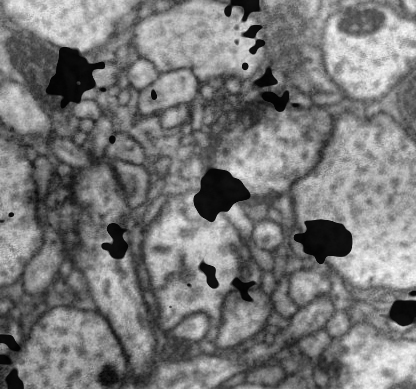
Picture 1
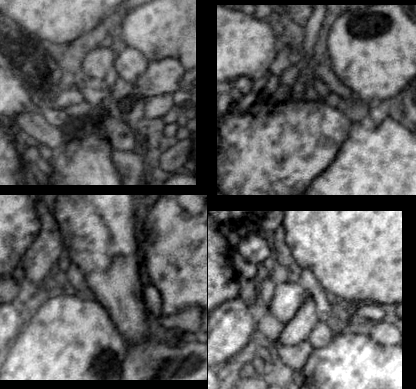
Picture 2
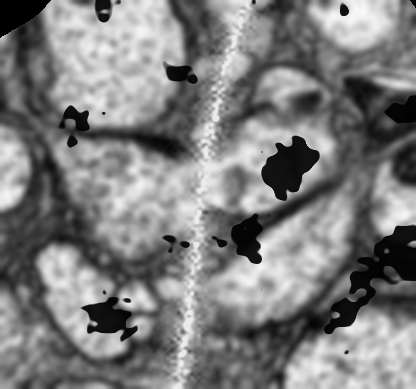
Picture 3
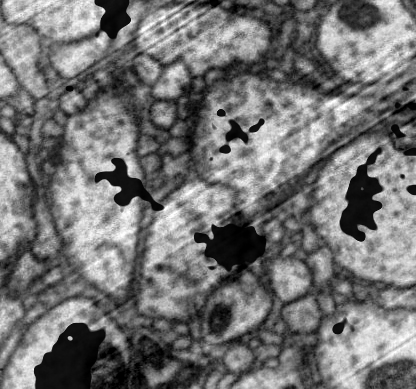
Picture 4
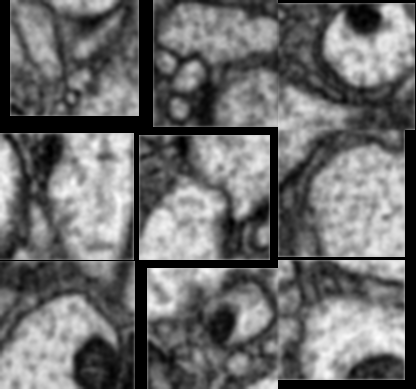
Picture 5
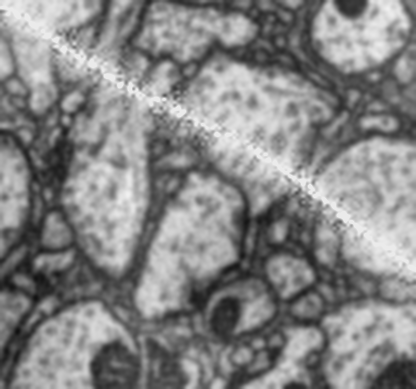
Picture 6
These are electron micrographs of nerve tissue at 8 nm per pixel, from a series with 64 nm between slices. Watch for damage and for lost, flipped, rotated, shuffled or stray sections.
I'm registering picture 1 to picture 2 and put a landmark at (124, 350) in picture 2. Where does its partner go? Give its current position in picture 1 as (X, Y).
(126, 359)

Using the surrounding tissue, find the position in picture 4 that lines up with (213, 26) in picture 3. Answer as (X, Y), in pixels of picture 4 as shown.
(350, 305)

